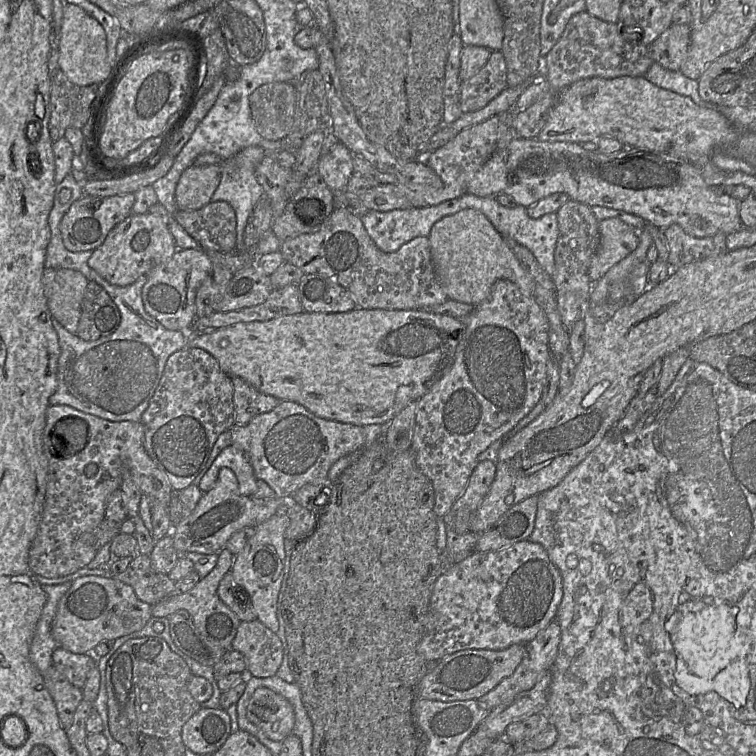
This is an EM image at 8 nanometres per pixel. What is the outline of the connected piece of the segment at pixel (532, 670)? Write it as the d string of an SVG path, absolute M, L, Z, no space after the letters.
M553 619L525 645L526 653L514 672L478 698L479 704L491 710L530 690L543 672L551 669L558 653L560 639L560 625Z

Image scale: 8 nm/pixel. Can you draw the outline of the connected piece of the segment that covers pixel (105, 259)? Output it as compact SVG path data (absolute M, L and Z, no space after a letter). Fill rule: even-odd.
M149 212L131 214L109 232L103 244L93 251L88 265L108 283L124 287L167 262L177 250L175 239L161 216Z

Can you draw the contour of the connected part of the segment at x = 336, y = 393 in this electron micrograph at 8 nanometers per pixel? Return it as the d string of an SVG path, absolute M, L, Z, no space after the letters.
M356 308L341 313L305 312L287 315L268 321L237 323L210 333L202 333L188 338L188 347L200 348L211 354L219 363L222 371L229 377L239 377L247 381L258 391L274 396L281 401L293 401L319 418L353 424L386 426L398 413L413 402L419 401L428 390L452 367L456 348L464 334L464 322L460 319L432 313L426 310L386 310Z

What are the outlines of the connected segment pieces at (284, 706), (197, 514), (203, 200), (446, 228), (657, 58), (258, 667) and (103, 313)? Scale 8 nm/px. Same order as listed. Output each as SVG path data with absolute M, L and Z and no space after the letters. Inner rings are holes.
M257 688L254 691L246 706L246 716L272 741L282 742L293 732L293 706L282 695L268 688Z
M221 468L213 488L202 494L194 510L184 520L176 526L171 524L168 529L168 536L172 537L173 546L180 555L188 552L218 554L225 548L227 541L234 533L247 527L256 527L277 513L285 513L285 508L286 501L277 497L273 499L255 499L241 495L234 473L229 468Z
M217 164L191 165L185 169L175 189L178 210L198 210L210 203L220 180L221 167Z
M467 208L434 223L428 236L437 280L449 300L480 305L498 280L509 280L534 296L535 284L505 239L479 210Z
M672 24L649 45L655 63L671 71L680 70L691 39L690 24Z
M257 619L240 622L231 649L244 656L248 676L275 676L283 661L284 650L281 640Z
M89 281L76 335L85 341L96 341L114 333L120 322L120 311L109 294L98 283Z

